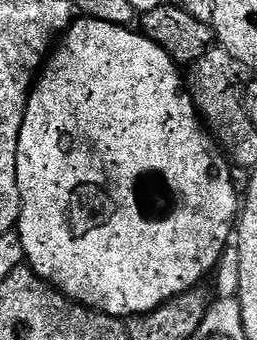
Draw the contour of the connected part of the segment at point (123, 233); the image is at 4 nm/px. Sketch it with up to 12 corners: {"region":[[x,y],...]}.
{"region":[[80,16],[17,143],[34,272],[123,319],[241,212],[180,66]]}

